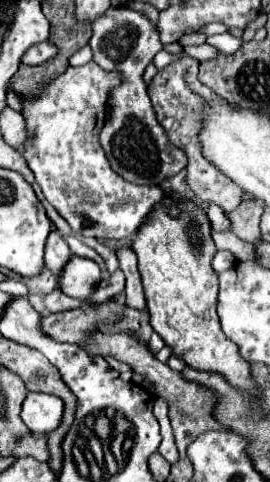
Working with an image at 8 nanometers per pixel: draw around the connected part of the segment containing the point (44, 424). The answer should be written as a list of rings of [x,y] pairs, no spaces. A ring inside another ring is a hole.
[[[27,392],[21,408],[21,420],[33,434],[53,432],[53,428],[61,424],[61,416],[63,416],[61,398],[43,392]]]

